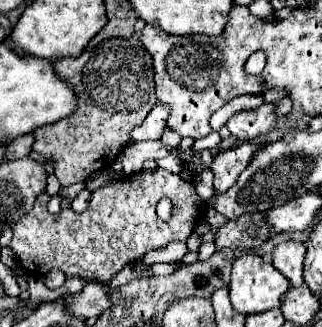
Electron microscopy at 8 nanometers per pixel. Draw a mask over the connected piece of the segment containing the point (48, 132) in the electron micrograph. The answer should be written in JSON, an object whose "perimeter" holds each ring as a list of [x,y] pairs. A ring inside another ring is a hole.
{"perimeter":[[[137,35],[129,39],[109,39],[79,57],[53,61],[55,73],[69,83],[77,97],[77,111],[57,123],[33,131],[33,151],[53,161],[61,187],[87,181],[93,173],[109,169],[129,143],[129,131],[155,107],[155,83],[151,55],[139,43]]]}

